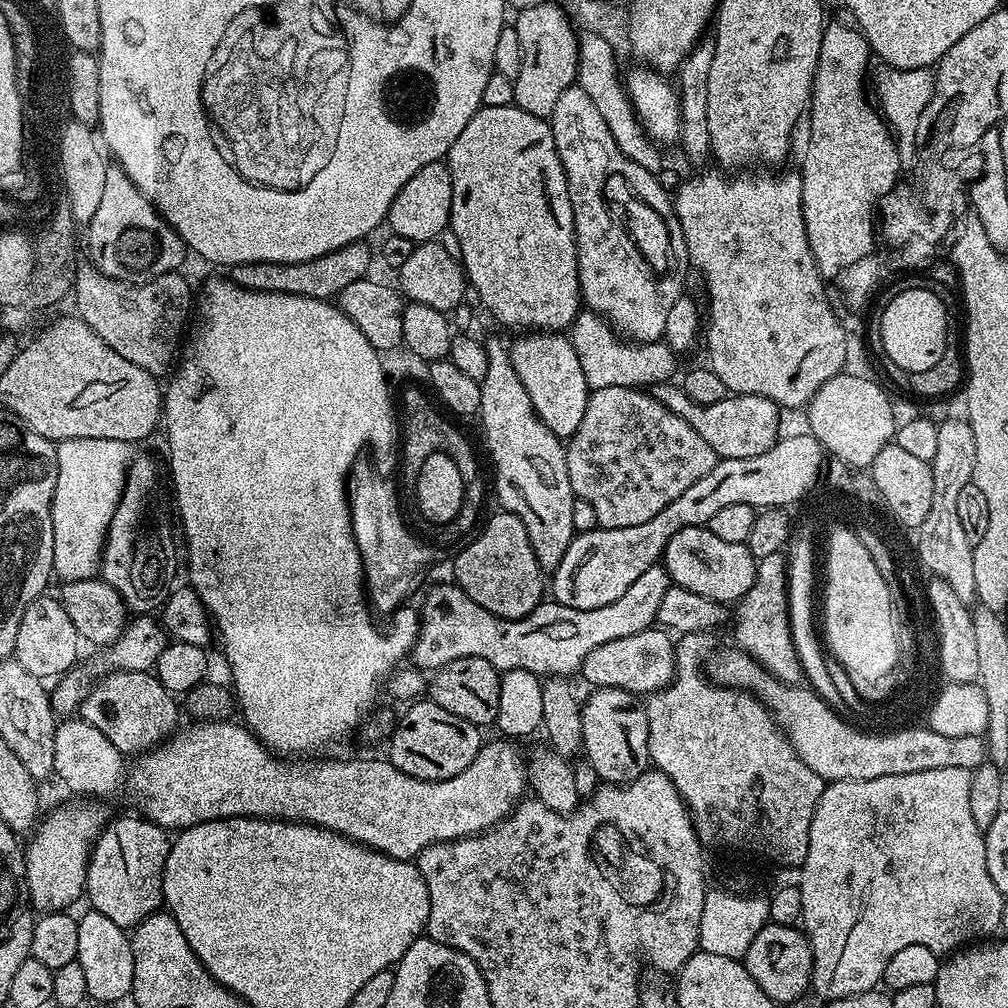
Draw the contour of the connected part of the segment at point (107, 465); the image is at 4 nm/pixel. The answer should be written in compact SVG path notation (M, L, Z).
M74 438L56 444L58 458L58 482L52 499L52 521L54 522L54 566L53 573L61 581L90 580L100 567L100 553L104 551L104 535L116 513L120 496L124 492L124 478L128 465L134 459L133 445L114 442L114 438Z

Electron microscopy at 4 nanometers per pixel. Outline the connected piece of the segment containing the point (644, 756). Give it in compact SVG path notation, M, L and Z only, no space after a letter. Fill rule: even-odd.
M617 688L589 691L581 707L583 755L606 784L628 784L649 771L648 719L641 697Z

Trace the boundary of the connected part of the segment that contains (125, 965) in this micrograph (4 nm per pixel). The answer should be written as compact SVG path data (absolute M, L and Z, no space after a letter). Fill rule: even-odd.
M89 909L77 919L77 960L85 971L86 988L94 1001L112 1004L118 998L131 993L133 986L133 950L127 931L111 922L104 914Z

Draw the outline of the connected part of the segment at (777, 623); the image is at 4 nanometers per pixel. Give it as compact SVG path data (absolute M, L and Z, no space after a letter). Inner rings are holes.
M784 552L770 554L767 558L757 560L754 586L750 586L750 590L735 608L736 640L740 643L737 645L779 680L785 680L787 684L797 683L801 679L802 671L791 638L788 613L788 566Z

